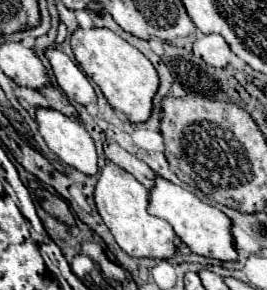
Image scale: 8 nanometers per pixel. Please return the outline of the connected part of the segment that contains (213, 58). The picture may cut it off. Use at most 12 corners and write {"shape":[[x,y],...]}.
{"shape":[[200,35],[194,53],[226,67],[230,47],[222,35]]}

